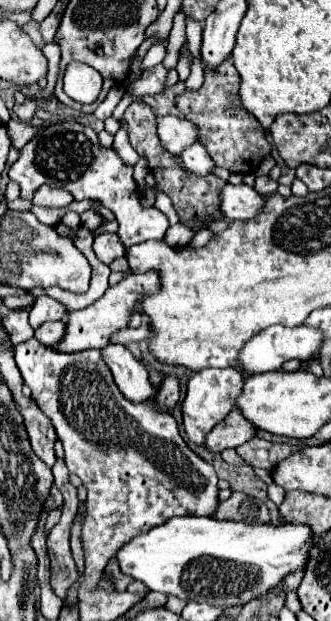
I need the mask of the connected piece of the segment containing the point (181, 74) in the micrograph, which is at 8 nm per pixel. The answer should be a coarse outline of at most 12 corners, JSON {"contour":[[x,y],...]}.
{"contour":[[184,43],[182,56],[178,60],[176,72],[178,80],[184,82],[190,74],[188,68],[188,45]]}

